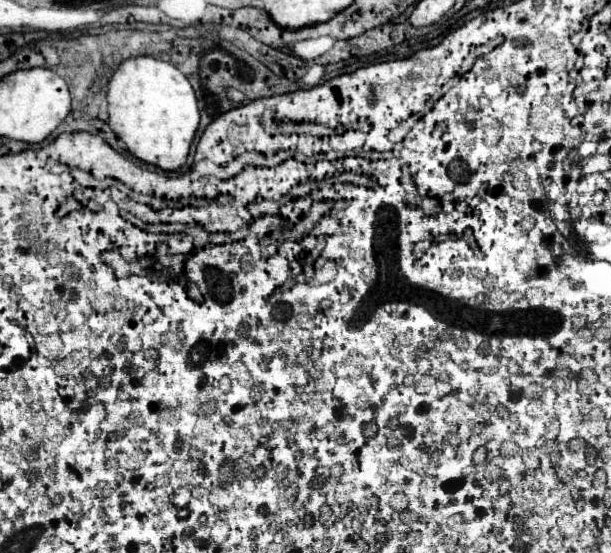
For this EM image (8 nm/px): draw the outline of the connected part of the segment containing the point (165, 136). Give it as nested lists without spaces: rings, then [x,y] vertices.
[[[155,57],[127,59],[109,81],[109,127],[133,157],[163,171],[179,171],[199,127],[199,105],[189,79],[171,63]]]

